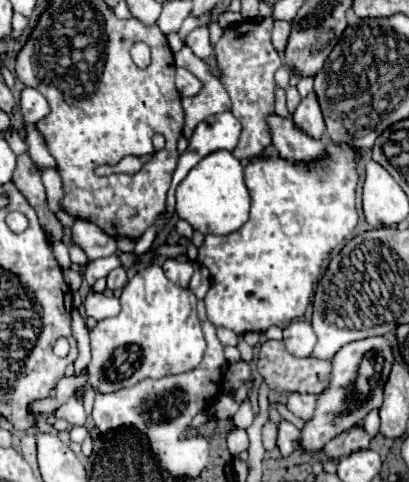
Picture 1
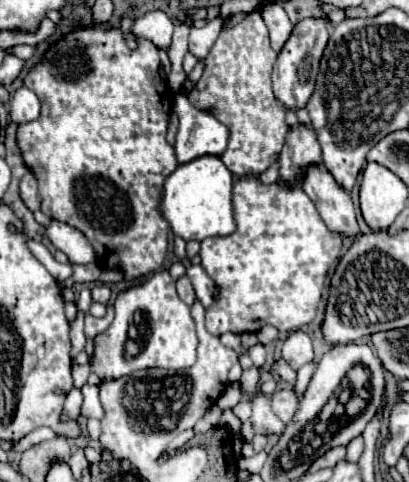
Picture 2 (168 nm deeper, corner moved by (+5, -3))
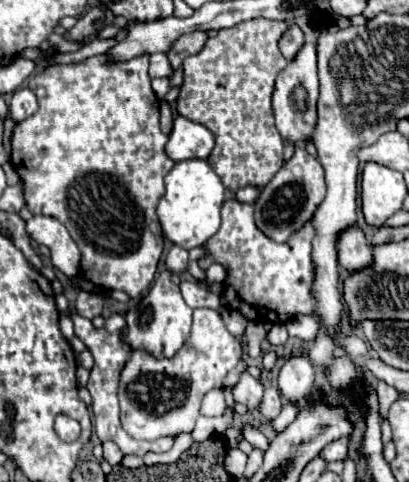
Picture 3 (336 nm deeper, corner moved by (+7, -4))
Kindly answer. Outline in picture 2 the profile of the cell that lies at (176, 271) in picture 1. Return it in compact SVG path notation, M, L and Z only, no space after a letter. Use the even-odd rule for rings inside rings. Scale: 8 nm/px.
M181 277L181 279L177 281L177 293L179 293L179 297L181 297L187 305L193 305L193 303L197 301L197 297L195 297L195 291L193 291L193 285L191 285L189 277Z

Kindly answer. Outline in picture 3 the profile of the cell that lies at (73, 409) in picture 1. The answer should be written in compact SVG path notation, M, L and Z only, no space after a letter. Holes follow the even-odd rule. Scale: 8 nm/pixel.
M73 314L73 322L75 322L75 334L79 340L83 340L83 344L87 346L87 350L93 354L95 358L95 366L91 370L91 378L87 382L87 390L91 392L93 398L93 418L95 418L95 432L99 436L101 442L105 440L113 440L117 442L117 446L125 452L125 454L139 454L145 456L147 452L167 452L173 446L173 440L165 438L165 440L155 440L155 442L145 442L145 440L133 440L131 436L125 436L121 422L119 422L119 400L117 400L117 380L119 380L119 372L121 372L121 364L125 364L125 360L131 354L131 348L125 346L119 340L119 330L123 328L125 320L121 314L111 314L105 320L103 328L95 328L91 324L89 318L83 318L79 314Z

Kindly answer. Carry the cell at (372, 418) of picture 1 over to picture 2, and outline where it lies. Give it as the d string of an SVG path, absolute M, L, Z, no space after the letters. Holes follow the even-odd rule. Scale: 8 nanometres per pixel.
M357 437L357 439L353 439L353 441L347 445L347 455L345 455L345 459L347 459L349 463L357 463L357 459L361 457L361 453L363 453L363 439Z

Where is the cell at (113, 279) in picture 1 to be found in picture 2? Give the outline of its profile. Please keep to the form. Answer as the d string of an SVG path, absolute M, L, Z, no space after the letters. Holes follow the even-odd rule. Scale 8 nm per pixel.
M91 285L91 299L97 303L107 303L109 301L109 287L107 285Z

